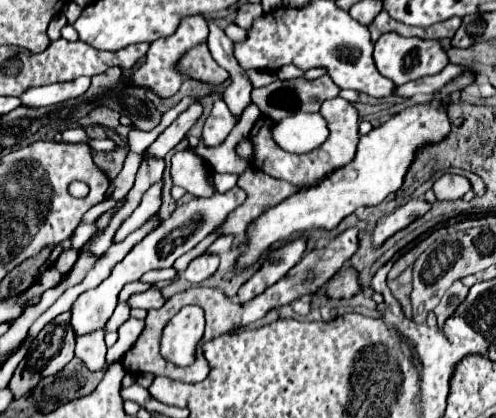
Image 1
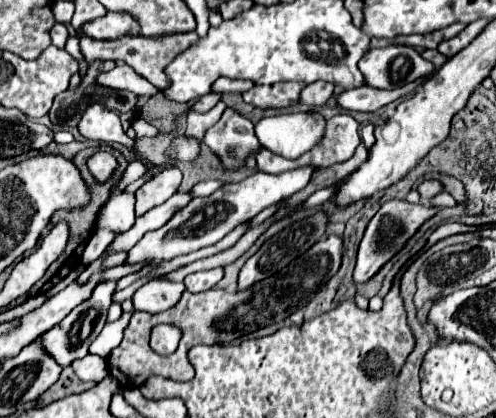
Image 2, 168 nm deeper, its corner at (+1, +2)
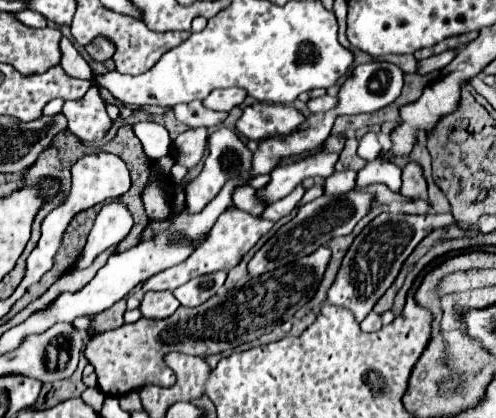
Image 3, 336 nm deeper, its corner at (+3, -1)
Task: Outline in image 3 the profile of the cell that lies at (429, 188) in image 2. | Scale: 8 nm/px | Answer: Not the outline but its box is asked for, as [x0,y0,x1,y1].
[400,162,426,198]

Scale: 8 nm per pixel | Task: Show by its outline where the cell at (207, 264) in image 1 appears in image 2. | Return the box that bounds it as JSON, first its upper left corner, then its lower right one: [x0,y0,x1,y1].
[184,267,222,293]

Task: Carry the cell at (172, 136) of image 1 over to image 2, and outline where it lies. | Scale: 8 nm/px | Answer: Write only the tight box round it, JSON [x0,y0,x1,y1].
[188,93,220,113]

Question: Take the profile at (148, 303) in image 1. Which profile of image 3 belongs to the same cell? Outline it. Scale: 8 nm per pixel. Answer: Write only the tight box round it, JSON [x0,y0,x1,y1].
[140,290,180,320]

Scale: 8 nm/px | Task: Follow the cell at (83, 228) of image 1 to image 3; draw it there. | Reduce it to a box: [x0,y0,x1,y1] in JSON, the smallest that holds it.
[134,122,172,160]

